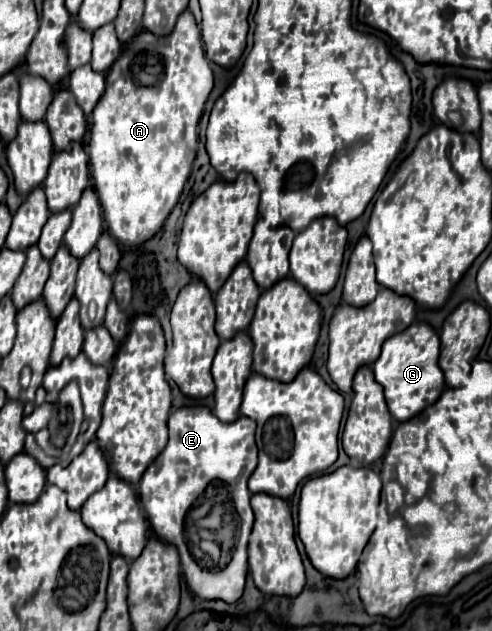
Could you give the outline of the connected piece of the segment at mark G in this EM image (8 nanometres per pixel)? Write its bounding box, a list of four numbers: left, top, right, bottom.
[372,322,444,422]

